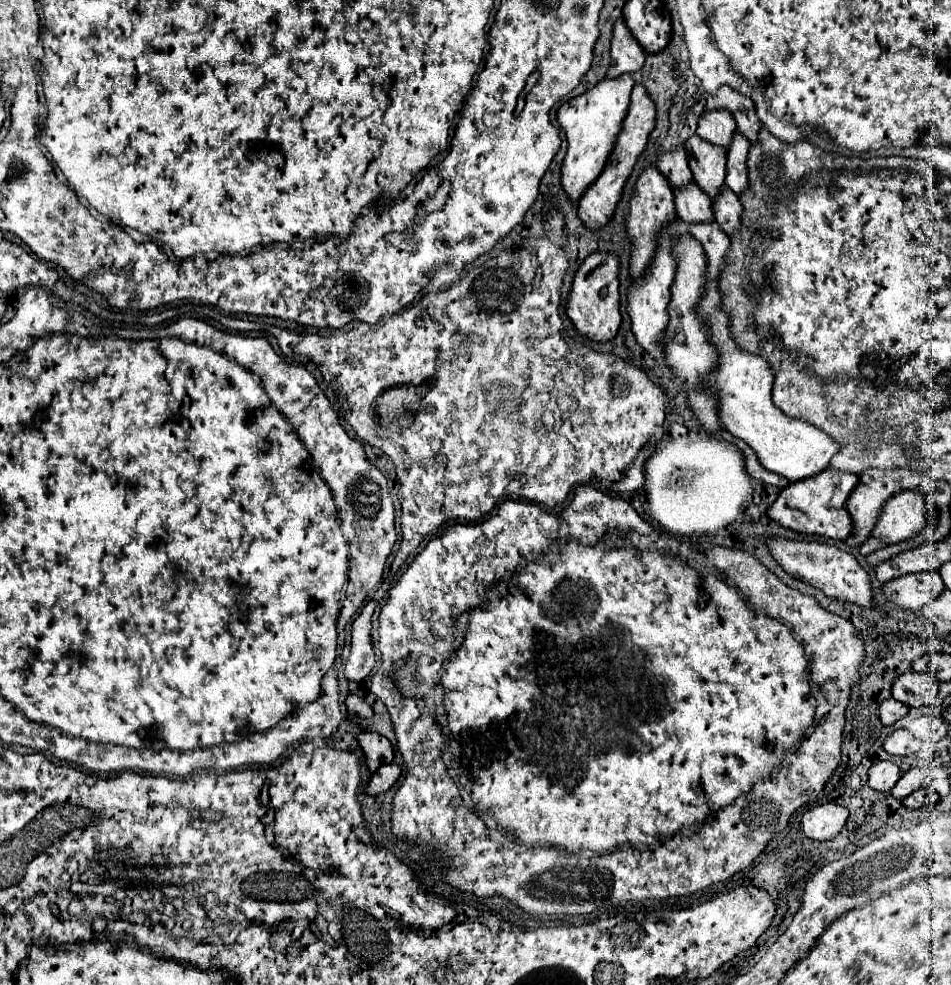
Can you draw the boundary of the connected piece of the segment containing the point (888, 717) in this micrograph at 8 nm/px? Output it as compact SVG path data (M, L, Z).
M889 697L887 701L883 701L883 705L881 705L881 709L879 709L879 713L881 713L881 723L883 723L883 725L893 725L893 723L899 721L901 717L905 717L907 711L909 711L907 705L903 705L903 703L899 703L897 699Z

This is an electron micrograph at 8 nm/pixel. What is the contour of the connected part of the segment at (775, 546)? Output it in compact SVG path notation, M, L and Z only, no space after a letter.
M783 537L765 539L765 545L769 547L773 559L783 567L783 571L793 575L795 579L821 589L831 599L835 597L835 599L857 603L861 607L871 607L871 583L867 571L861 569L861 565L853 555L827 543L817 543L817 541L807 543L807 541L793 541Z

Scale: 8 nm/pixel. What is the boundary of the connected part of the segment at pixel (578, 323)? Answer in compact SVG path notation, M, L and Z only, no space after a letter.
M593 253L589 255L583 265L577 269L573 277L573 285L569 291L565 313L575 325L575 329L591 341L605 343L615 337L621 313L619 313L619 263L611 253Z

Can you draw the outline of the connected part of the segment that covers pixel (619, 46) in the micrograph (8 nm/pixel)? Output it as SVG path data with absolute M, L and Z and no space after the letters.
M619 19L613 29L613 41L611 41L611 67L607 69L607 77L615 79L623 73L635 73L645 63L645 51L635 41L631 31L627 29L625 21Z

